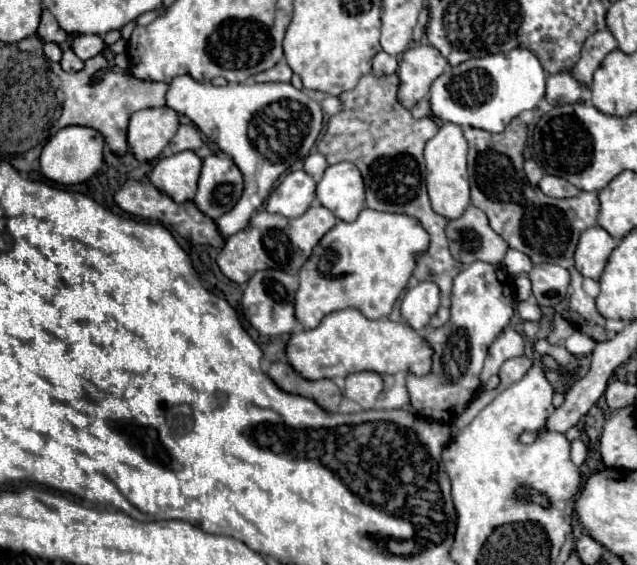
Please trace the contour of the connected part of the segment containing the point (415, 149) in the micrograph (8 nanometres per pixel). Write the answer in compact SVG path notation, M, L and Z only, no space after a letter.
M372 74L362 76L354 90L340 94L344 110L328 120L326 134L318 142L318 152L326 156L328 164L350 160L358 166L366 184L368 208L414 216L424 226L424 230L430 234L430 246L416 260L412 276L416 280L434 282L440 288L442 296L450 296L454 276L462 272L464 264L458 264L458 260L450 256L446 240L446 218L438 216L430 208L424 182L426 166L422 156L426 140L434 138L438 132L438 124L432 118L414 120L410 110L402 108L400 102L396 100L396 92L398 92L396 74L380 78Z

